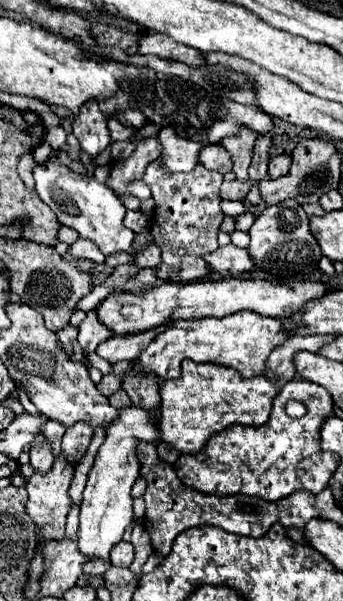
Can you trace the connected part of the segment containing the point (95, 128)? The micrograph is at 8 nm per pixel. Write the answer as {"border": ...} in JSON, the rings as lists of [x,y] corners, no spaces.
{"border":[[[88,101],[80,107],[80,113],[72,119],[72,127],[82,151],[86,151],[92,159],[96,159],[112,143],[106,117],[98,109],[96,101]]]}

